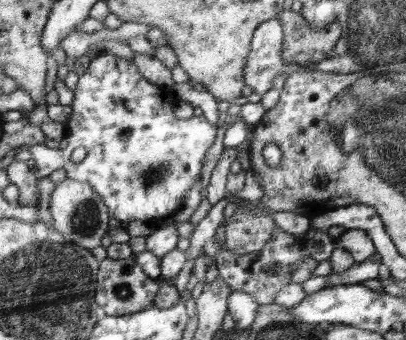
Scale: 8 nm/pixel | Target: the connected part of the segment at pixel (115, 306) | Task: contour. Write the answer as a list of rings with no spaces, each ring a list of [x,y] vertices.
[[[112,242],[106,249],[108,257],[101,260],[99,275],[96,277],[98,287],[96,303],[102,306],[107,316],[123,316],[153,307],[153,297],[159,290],[161,280],[159,278],[153,280],[143,273],[127,242],[125,244]]]

